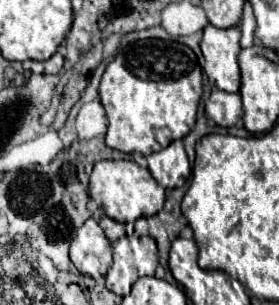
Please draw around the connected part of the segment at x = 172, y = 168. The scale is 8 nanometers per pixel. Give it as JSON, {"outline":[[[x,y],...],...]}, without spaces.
{"outline":[[[172,141],[166,149],[152,153],[146,159],[152,177],[158,181],[158,185],[162,185],[168,191],[182,187],[192,173],[182,141]]]}

